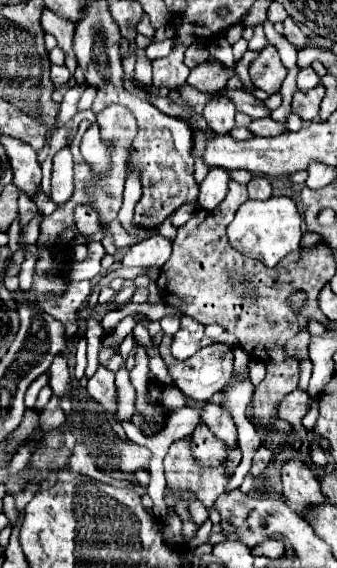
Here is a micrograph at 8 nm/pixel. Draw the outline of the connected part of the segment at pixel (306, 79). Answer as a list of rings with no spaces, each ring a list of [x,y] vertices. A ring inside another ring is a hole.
[[[312,67],[300,69],[300,73],[298,73],[298,89],[300,91],[308,91],[308,89],[314,89],[318,85],[320,85],[320,77],[314,73]]]

